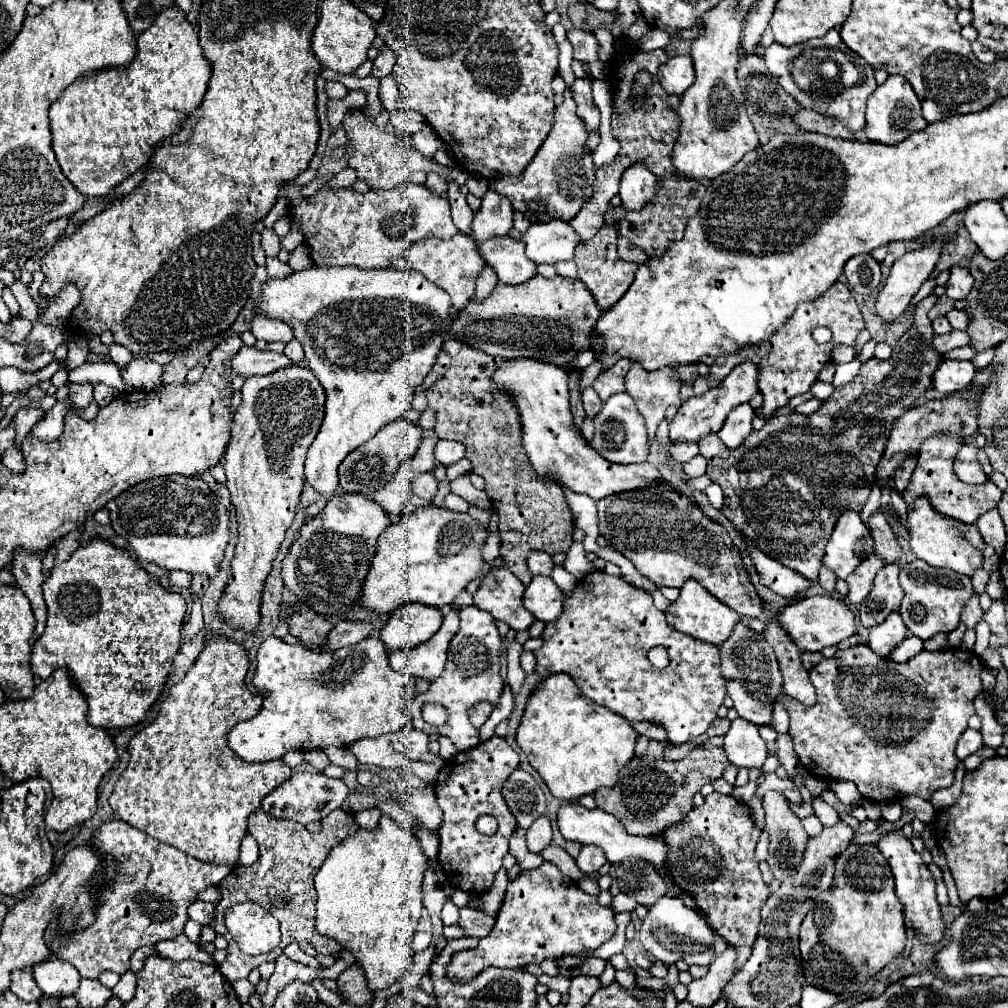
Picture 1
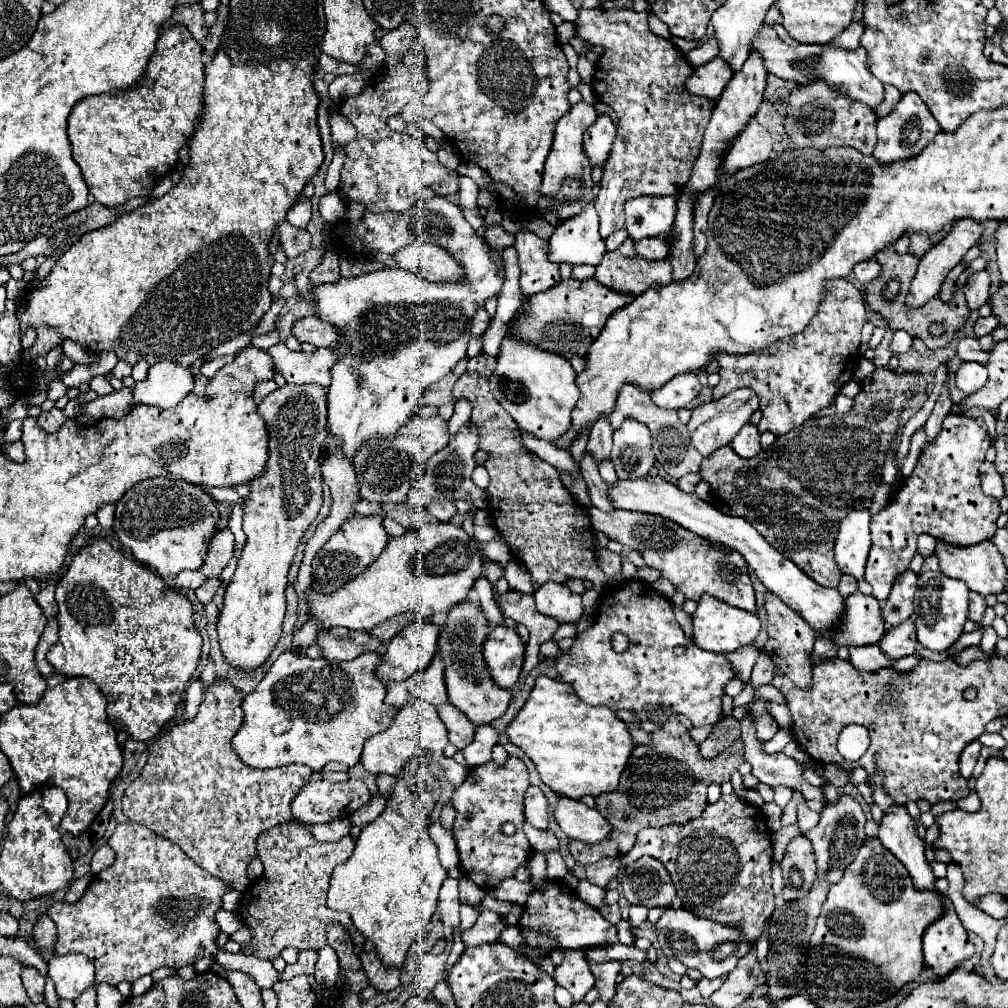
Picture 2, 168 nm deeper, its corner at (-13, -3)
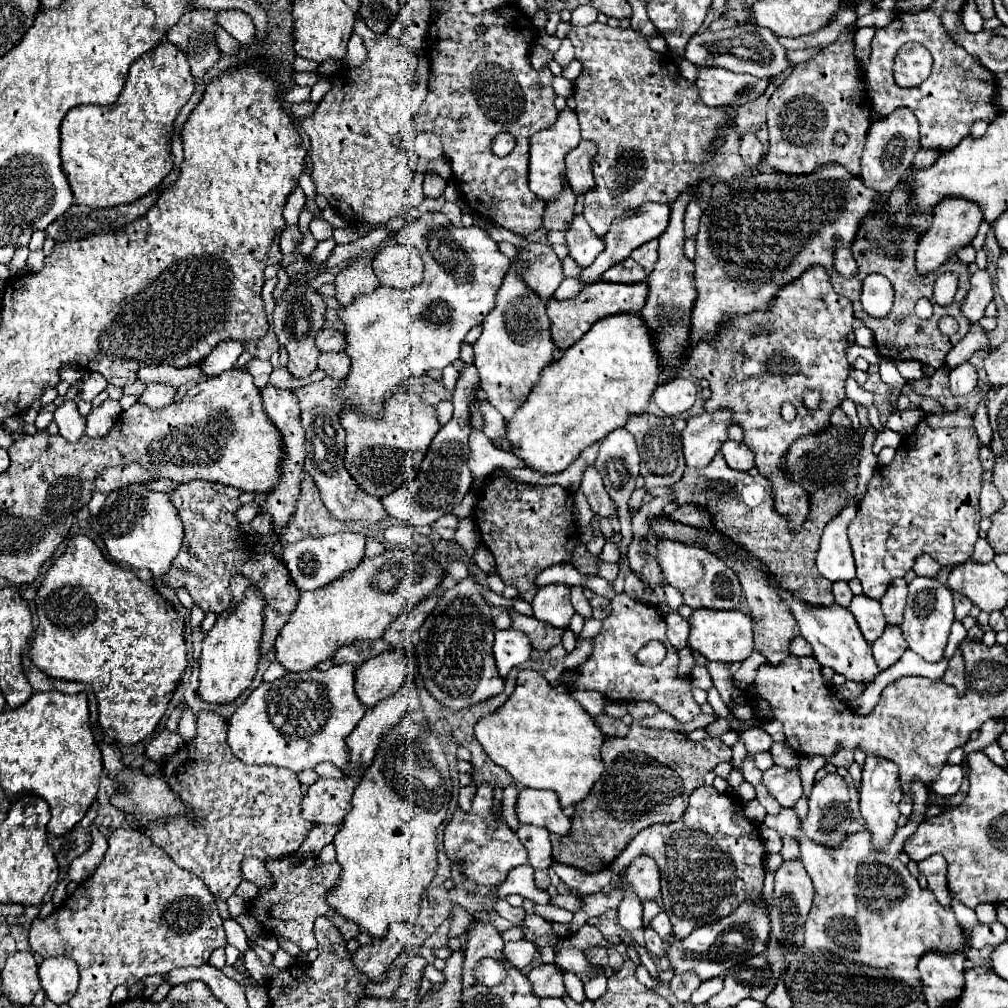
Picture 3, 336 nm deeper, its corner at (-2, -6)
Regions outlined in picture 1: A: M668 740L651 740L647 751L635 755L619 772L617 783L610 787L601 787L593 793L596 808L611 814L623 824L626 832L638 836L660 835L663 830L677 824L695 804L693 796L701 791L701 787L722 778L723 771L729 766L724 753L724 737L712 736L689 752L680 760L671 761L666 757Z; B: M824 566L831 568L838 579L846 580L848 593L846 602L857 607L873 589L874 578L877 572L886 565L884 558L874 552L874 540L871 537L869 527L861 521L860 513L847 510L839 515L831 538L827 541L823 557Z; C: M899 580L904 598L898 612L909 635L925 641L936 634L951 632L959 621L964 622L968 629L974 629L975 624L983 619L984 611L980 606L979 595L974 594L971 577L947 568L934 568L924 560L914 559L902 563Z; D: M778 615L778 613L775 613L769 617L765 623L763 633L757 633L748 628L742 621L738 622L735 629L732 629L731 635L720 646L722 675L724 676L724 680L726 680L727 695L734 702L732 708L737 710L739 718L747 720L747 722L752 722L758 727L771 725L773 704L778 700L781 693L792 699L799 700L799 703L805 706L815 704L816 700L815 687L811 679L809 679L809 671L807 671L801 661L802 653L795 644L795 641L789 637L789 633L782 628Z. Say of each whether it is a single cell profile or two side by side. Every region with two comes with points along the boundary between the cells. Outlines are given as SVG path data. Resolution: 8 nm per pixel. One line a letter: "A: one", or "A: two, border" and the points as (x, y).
A: one
B: two, border (873, 550), (854, 568), (846, 579)
C: two, border (974, 594), (962, 607), (959, 615), (960, 620)
D: two, border (762, 633), (776, 658), (782, 681), (782, 692)

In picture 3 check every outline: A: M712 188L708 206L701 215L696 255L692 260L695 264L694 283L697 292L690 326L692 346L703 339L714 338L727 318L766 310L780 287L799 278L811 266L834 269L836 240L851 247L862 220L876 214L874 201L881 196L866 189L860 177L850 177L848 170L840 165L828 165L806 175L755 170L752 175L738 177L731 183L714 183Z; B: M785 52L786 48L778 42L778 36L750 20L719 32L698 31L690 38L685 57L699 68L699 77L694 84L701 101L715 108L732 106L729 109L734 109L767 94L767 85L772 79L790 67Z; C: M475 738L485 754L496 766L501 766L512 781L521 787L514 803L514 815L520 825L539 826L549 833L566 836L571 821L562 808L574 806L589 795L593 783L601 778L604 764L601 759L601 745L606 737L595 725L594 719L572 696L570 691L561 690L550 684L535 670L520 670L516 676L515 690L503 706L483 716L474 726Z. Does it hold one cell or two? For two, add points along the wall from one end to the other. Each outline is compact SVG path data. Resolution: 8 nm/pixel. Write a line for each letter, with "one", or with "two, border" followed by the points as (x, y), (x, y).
A: one
B: two, border (699, 69), (717, 66), (734, 72), (746, 72), (757, 77), (769, 77), (771, 79)
C: two, border (521, 788), (526, 786), (551, 789), (556, 794), (558, 803), (562, 807)

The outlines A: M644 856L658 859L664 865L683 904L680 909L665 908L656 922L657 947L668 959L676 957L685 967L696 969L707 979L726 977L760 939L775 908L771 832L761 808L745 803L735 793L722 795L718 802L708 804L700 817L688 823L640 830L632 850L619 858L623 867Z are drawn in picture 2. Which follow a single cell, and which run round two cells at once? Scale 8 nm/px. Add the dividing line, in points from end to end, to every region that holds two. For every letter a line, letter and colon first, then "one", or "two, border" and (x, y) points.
A: two, border (683, 905), (695, 914), (717, 920), (727, 926), (735, 927), (752, 946)

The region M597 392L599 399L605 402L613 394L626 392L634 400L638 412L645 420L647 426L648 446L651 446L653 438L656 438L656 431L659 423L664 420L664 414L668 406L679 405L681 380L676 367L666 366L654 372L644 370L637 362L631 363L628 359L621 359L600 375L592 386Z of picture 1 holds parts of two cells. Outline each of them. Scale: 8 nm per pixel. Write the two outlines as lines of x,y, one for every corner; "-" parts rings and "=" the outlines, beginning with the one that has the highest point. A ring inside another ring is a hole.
621,359
606,371
600,372
592,388
602,402
608,400
613,394
626,392
625,376
631,366
632,363
628,359
=
635,362
625,376
625,386
626,393
634,400
645,420
648,446
651,446
668,406
680,404
681,380
677,369
666,366
650,372

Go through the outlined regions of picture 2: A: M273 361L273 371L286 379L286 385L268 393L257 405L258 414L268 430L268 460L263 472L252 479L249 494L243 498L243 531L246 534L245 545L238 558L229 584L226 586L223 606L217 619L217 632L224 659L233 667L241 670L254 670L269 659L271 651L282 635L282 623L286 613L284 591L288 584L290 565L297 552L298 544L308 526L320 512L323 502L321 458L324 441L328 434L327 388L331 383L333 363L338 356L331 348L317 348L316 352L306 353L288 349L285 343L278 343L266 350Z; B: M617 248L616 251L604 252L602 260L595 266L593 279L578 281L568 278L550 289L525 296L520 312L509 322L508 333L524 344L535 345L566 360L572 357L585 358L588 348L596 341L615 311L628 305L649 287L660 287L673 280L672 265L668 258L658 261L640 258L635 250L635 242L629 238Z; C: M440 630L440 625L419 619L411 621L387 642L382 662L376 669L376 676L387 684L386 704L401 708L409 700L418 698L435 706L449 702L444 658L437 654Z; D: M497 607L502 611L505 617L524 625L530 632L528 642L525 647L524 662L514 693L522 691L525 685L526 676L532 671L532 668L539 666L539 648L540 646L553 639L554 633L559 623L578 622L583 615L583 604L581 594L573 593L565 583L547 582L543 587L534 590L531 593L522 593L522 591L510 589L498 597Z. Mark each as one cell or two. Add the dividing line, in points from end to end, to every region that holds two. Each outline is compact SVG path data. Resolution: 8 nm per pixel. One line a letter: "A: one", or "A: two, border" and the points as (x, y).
A: two, border (286, 383), (318, 382), (326, 388)
B: two, border (595, 278), (597, 282), (617, 293), (634, 296)
C: two, border (436, 653), (427, 667), (414, 672), (410, 676), (391, 681), (387, 684)
D: two, border (533, 594), (535, 607), (542, 614), (546, 614), (559, 622)

